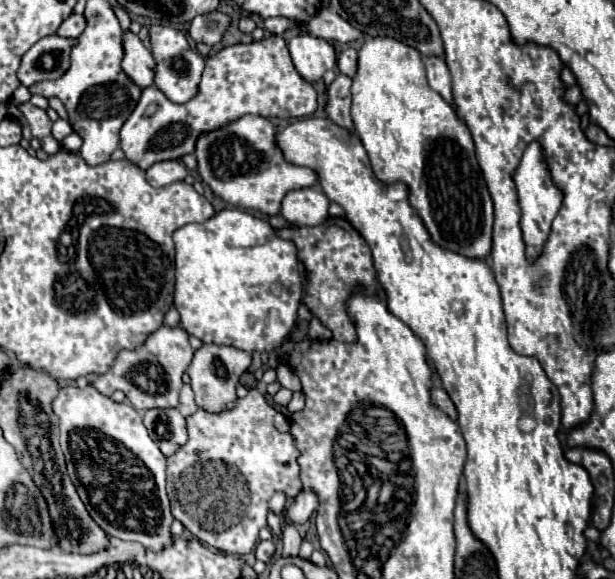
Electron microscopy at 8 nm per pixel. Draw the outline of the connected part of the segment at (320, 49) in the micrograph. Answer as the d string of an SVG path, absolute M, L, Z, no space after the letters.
M297 34L295 38L291 38L289 52L297 72L307 82L321 80L323 74L335 68L337 62L335 48L327 40L315 38L311 34Z

